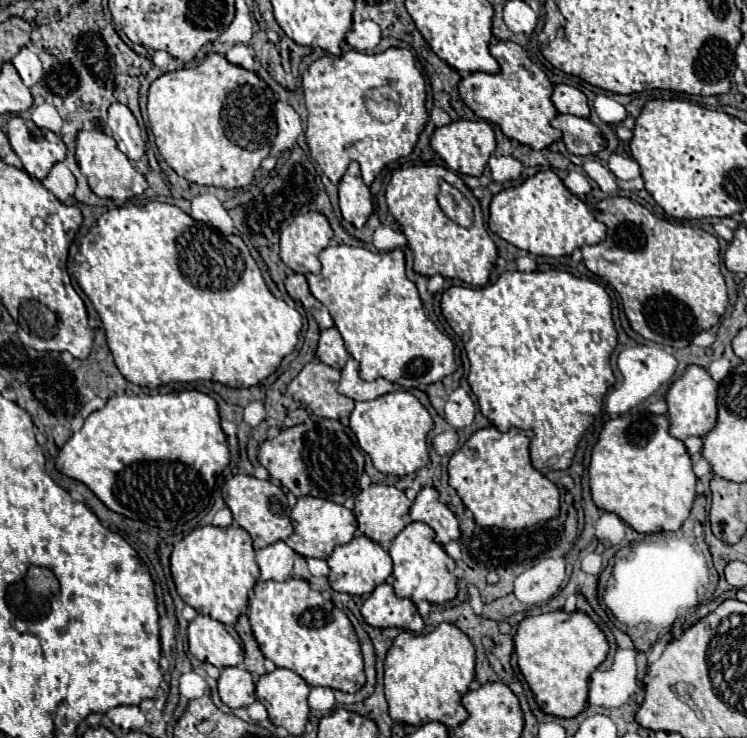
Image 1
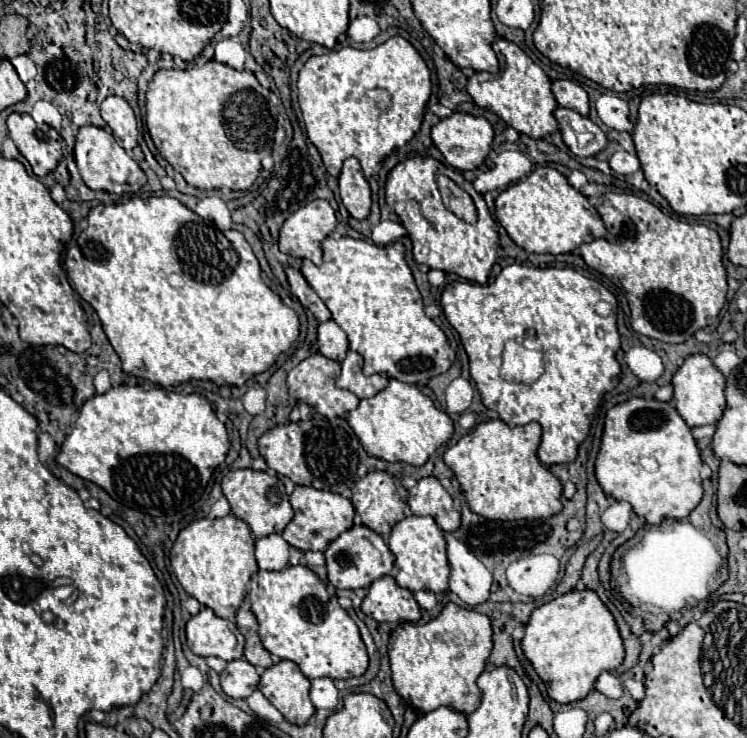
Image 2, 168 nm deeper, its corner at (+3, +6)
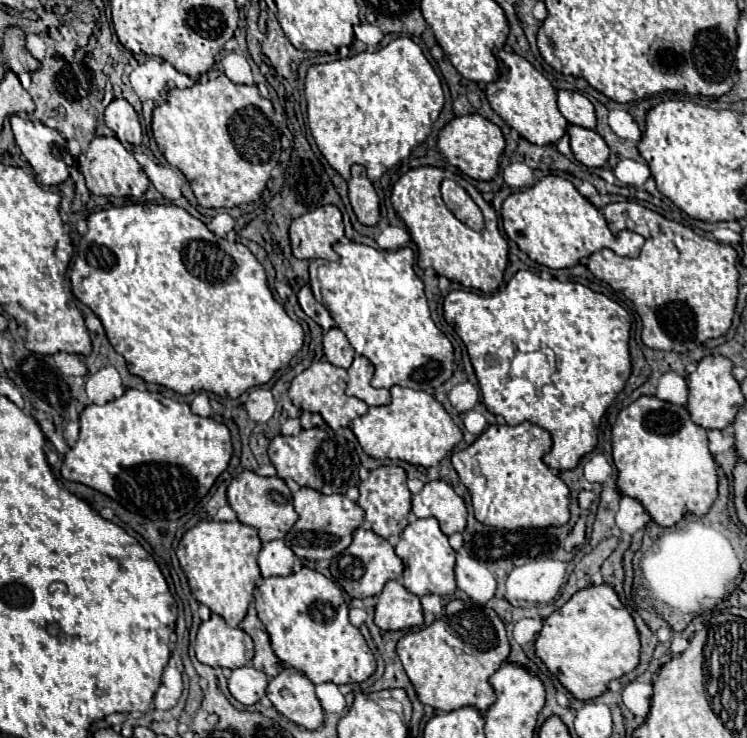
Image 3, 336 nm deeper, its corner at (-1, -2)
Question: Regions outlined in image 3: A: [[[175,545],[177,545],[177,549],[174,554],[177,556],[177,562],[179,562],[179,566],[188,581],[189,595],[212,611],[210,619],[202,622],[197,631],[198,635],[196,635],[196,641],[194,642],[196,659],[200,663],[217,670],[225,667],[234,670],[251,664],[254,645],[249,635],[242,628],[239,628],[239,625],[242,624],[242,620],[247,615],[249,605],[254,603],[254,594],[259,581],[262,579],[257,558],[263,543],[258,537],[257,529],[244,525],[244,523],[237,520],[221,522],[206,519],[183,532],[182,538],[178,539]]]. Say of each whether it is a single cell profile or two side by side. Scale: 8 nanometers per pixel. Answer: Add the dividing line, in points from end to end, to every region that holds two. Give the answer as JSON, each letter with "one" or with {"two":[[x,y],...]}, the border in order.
{"A":{"two":[[212,613],[219,614],[227,624],[238,628]]}}

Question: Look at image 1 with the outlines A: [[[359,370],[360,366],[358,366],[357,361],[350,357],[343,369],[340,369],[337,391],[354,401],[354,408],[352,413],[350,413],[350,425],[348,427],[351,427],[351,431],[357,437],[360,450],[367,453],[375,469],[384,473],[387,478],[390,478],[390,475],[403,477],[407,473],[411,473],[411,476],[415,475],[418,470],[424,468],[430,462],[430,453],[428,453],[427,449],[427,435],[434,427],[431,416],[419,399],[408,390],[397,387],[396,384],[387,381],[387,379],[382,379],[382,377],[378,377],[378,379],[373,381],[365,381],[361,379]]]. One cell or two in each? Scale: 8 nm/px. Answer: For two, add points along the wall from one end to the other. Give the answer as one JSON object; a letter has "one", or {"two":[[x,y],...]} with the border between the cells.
{"A":{"two":[[397,388],[369,400],[356,400],[354,402]]}}

